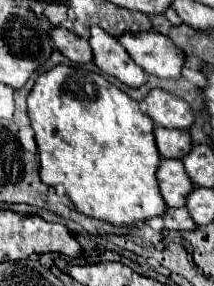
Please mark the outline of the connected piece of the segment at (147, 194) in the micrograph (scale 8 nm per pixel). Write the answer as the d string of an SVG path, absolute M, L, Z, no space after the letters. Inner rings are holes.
M58 64L56 68L40 74L28 94L28 118L38 144L42 182L48 186L62 186L82 214L96 216L118 226L132 226L134 220L162 216L166 204L156 182L160 156L152 136L154 122L140 110L136 100L128 98L102 74L90 72L84 66L66 64Z

